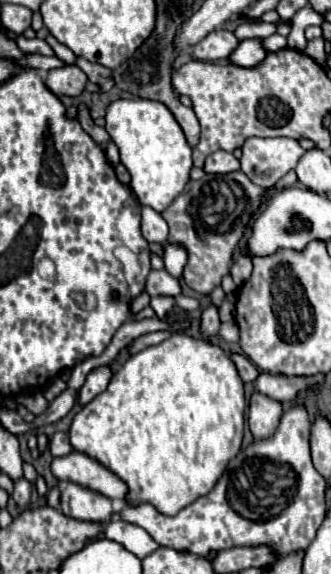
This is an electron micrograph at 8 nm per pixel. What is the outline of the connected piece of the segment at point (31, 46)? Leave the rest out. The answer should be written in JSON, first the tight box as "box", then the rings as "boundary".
{"box":[16,35,54,56],"boundary":[[[19,35],[16,40],[18,47],[26,53],[37,53],[44,56],[54,56],[53,49],[45,40],[38,38],[26,39],[23,35]]]}

